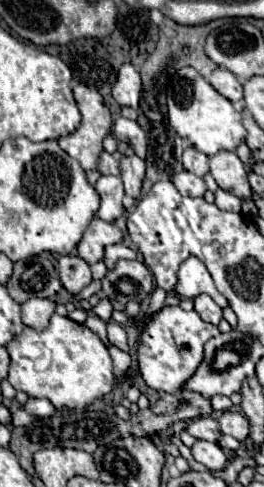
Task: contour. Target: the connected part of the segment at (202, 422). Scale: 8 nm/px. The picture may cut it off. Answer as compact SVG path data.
M213 416L193 418L193 420L187 424L187 432L189 432L193 438L209 440L209 442L217 442L219 436L221 436L219 424L217 424L217 420L215 420Z

